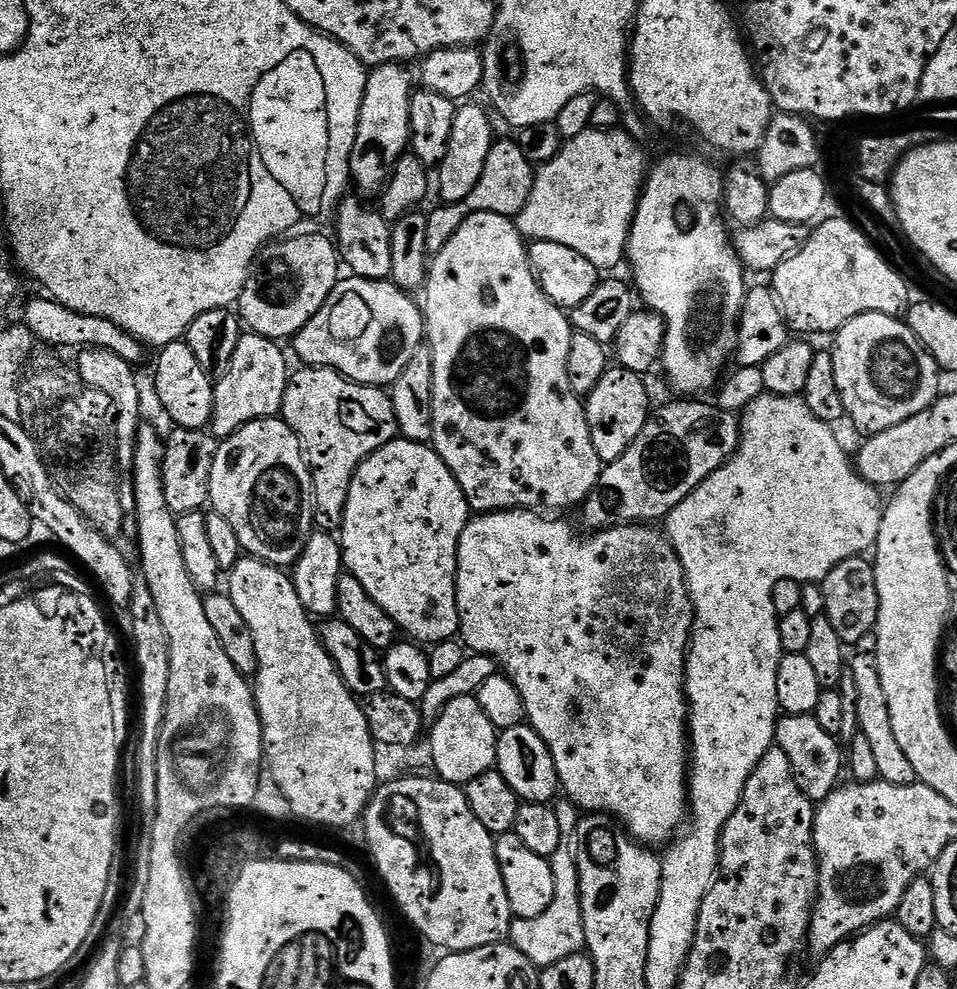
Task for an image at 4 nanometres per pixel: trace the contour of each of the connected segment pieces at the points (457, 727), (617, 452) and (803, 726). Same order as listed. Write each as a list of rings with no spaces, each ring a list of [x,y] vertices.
[[[475,695],[459,696],[449,702],[440,711],[440,715],[431,721],[432,728],[432,764],[436,767],[435,775],[447,784],[463,786],[469,784],[478,774],[486,774],[496,768],[496,737],[498,729],[490,718],[486,718],[486,710],[477,702]]]
[[[609,366],[606,374],[598,381],[598,386],[583,401],[586,422],[590,426],[590,442],[598,450],[601,465],[613,464],[642,434],[650,415],[648,408],[648,388],[644,385],[645,377],[638,372],[631,372],[619,366]]]
[[[781,715],[776,721],[775,747],[786,754],[790,762],[790,770],[794,770],[794,782],[798,782],[798,790],[806,794],[806,798],[813,802],[828,799],[831,792],[836,791],[842,772],[842,744],[835,736],[826,734],[822,726],[818,726],[815,715],[790,716]]]

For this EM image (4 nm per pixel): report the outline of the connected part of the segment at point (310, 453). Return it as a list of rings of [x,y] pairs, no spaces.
[[[304,366],[301,369],[291,373],[282,418],[296,431],[312,470],[315,525],[322,530],[336,530],[344,521],[350,482],[360,463],[371,452],[397,439],[394,406],[391,395],[383,387],[356,384],[333,368]]]

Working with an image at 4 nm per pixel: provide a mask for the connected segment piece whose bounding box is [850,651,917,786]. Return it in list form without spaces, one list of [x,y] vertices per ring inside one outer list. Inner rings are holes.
[[[871,651],[860,652],[850,660],[850,675],[856,687],[856,726],[859,735],[870,742],[870,750],[878,765],[878,777],[894,786],[906,786],[917,783],[914,766],[910,766],[910,758],[906,758],[902,746],[898,746],[898,738],[894,738],[894,726],[890,726],[890,710],[886,706],[886,693],[882,690],[882,678],[878,674],[875,655]]]

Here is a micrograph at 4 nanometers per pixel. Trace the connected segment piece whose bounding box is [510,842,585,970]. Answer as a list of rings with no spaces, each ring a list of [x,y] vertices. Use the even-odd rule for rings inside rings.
[[[561,842],[550,861],[554,876],[554,899],[549,908],[536,918],[513,919],[510,924],[510,942],[540,970],[550,967],[554,962],[562,962],[562,958],[573,956],[585,947],[584,927],[580,921],[580,883],[573,845]]]

